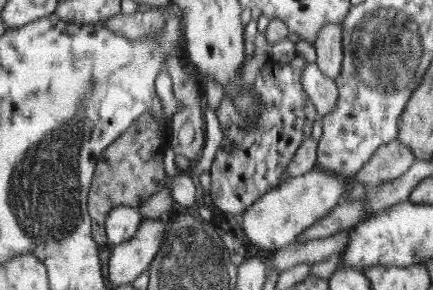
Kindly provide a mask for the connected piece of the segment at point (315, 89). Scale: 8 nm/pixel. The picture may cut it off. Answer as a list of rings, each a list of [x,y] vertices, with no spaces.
[[[307,62],[306,69],[303,69],[302,86],[305,88],[310,100],[315,103],[315,107],[318,107],[320,117],[323,117],[329,112],[335,110],[335,104],[337,104],[337,98],[339,98],[339,91],[336,86],[336,82],[333,78],[327,77],[318,67],[316,62]]]

